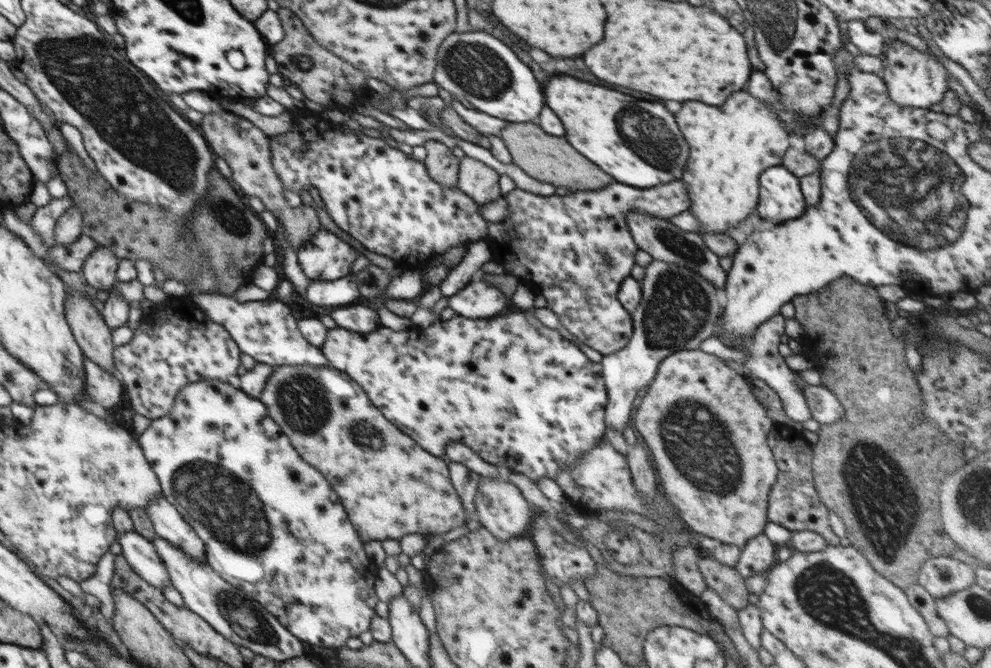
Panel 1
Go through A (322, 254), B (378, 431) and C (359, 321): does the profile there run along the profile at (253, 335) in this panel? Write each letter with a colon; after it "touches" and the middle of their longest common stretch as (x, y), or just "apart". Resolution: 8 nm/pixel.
A: apart
B: touches (302, 364)
C: apart

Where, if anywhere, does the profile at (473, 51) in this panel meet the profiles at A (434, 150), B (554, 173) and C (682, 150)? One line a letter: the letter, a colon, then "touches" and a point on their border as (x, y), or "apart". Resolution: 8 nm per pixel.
A: apart
B: touches (522, 122)
C: touches (543, 97)

